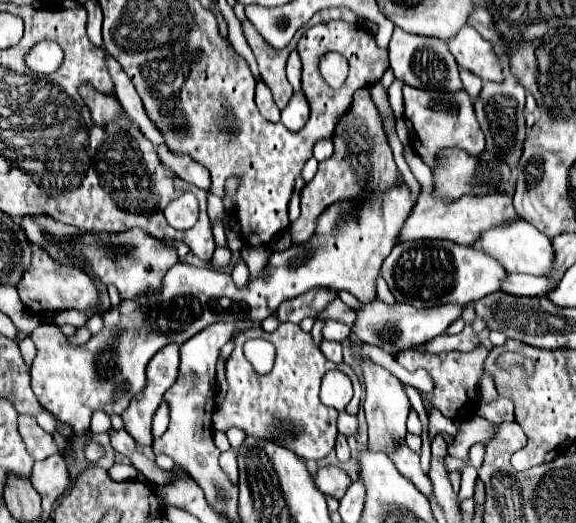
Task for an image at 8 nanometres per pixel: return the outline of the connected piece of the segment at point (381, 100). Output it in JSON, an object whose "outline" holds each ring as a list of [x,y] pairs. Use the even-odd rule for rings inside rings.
{"outline":[[[375,83],[373,87],[371,87],[371,95],[373,95],[373,101],[375,101],[375,105],[385,113],[385,115],[389,115],[391,113],[391,109],[389,109],[389,103],[387,103],[387,97],[385,97],[385,91],[383,91],[383,87],[379,85],[379,83]]]}

